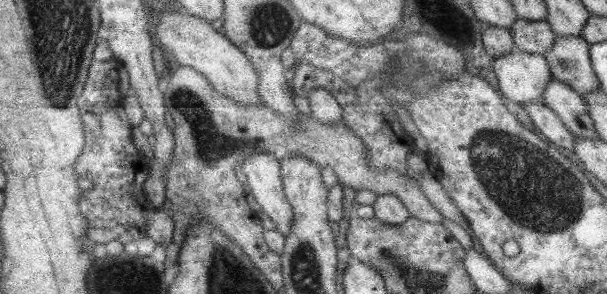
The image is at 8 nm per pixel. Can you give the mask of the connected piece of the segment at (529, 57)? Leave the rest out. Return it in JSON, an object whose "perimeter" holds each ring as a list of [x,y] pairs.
{"perimeter":[[[512,48],[508,54],[492,59],[492,68],[497,80],[496,89],[520,105],[541,101],[547,80],[552,77],[542,54],[528,54]]]}

